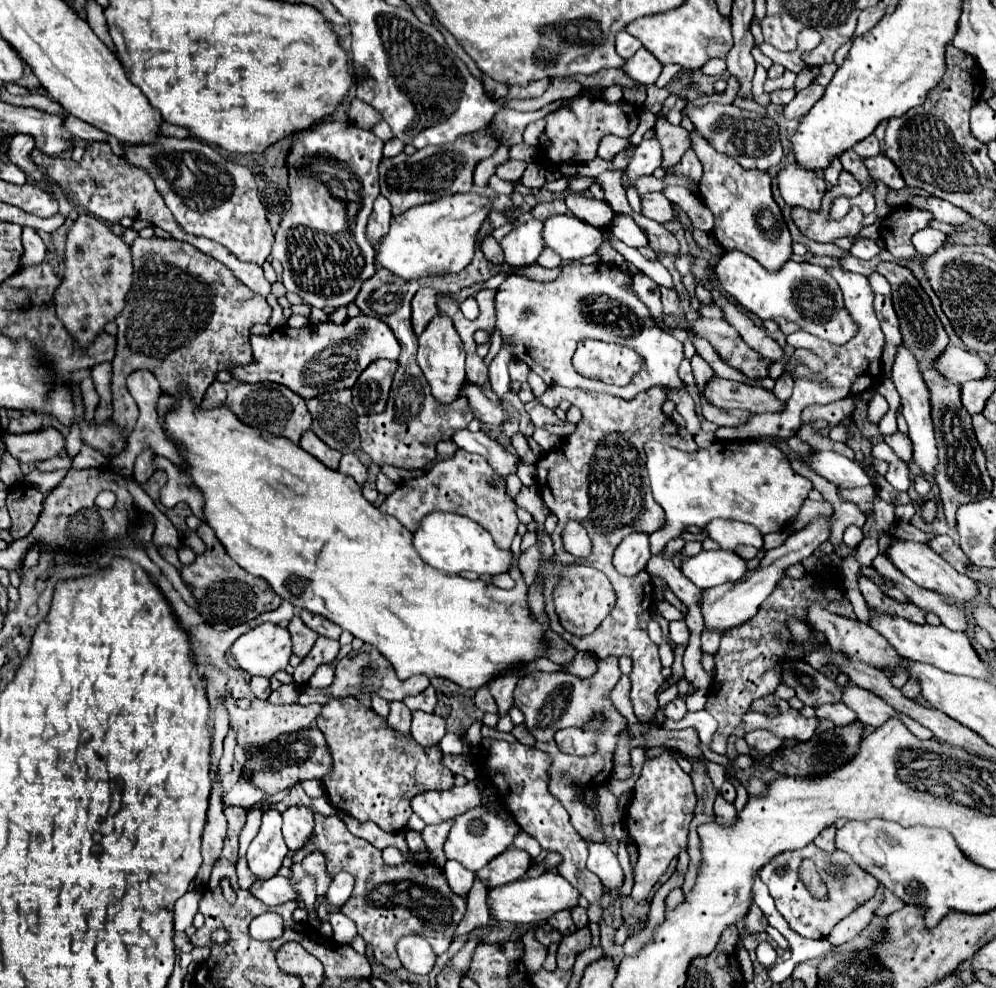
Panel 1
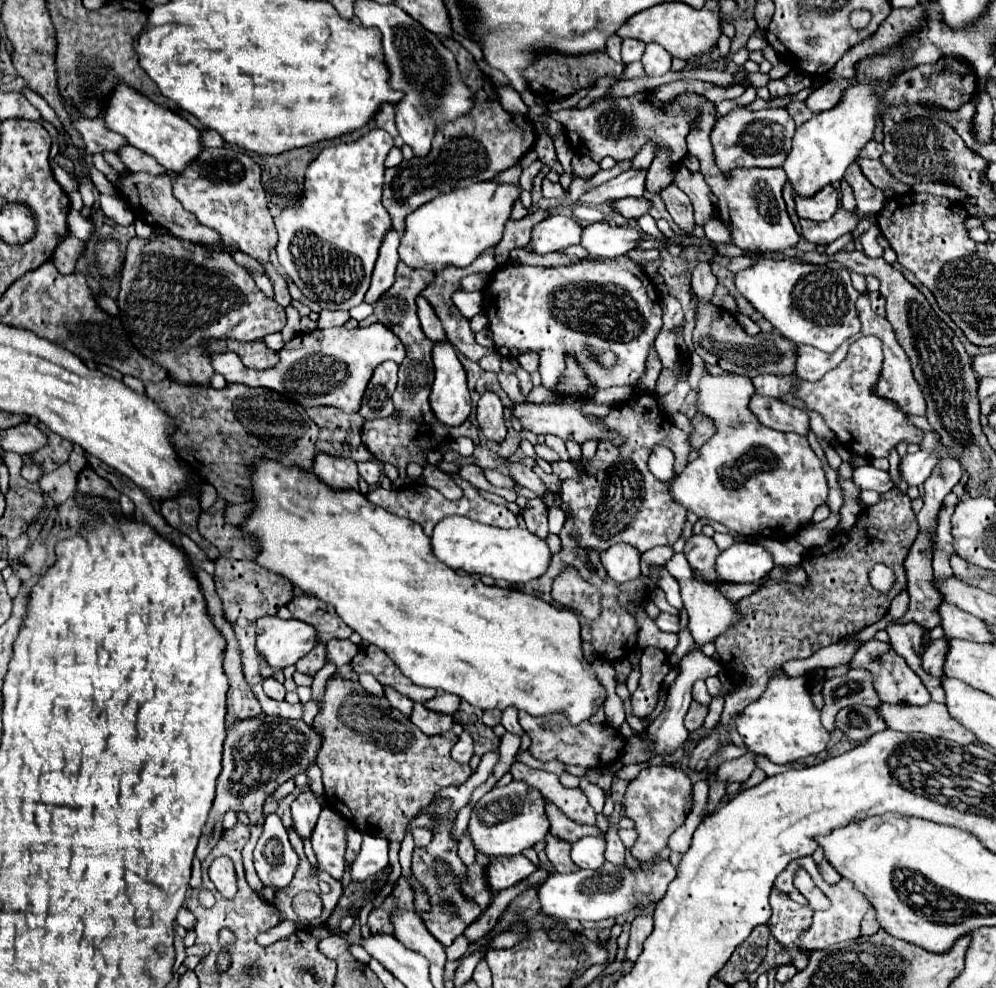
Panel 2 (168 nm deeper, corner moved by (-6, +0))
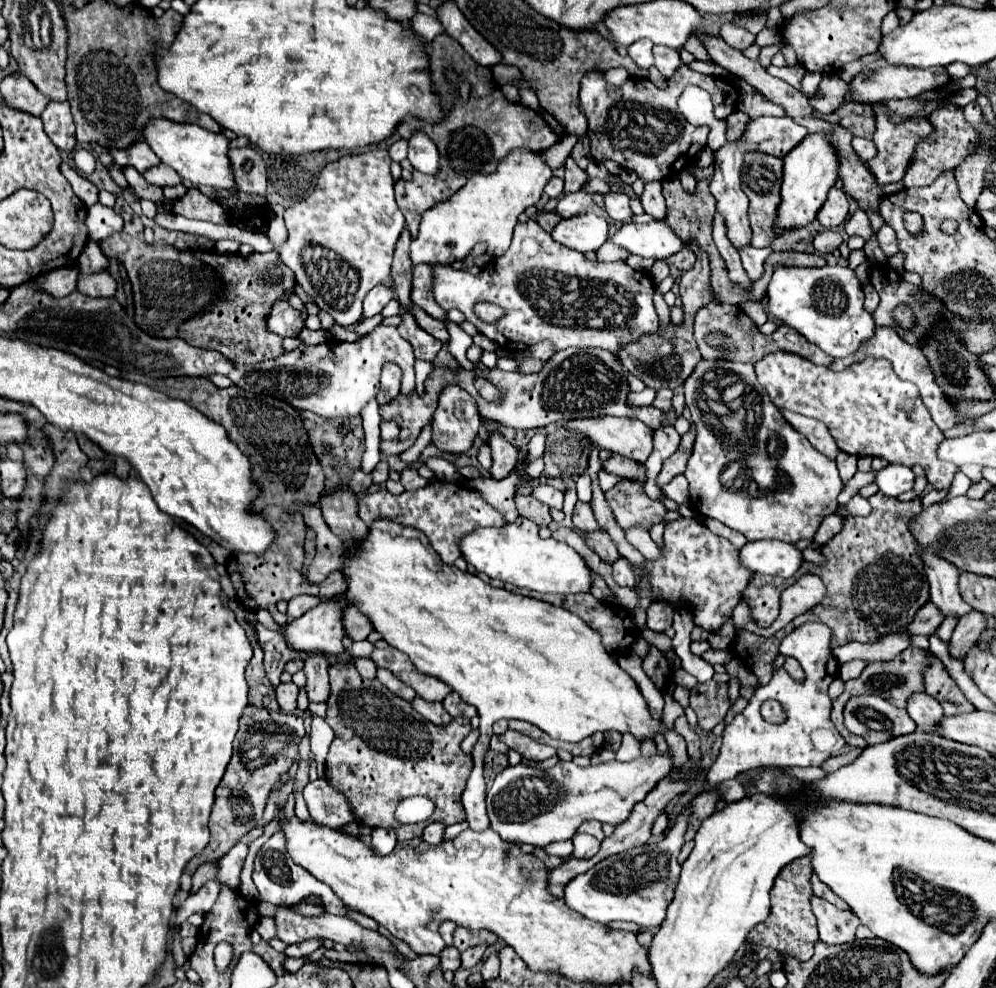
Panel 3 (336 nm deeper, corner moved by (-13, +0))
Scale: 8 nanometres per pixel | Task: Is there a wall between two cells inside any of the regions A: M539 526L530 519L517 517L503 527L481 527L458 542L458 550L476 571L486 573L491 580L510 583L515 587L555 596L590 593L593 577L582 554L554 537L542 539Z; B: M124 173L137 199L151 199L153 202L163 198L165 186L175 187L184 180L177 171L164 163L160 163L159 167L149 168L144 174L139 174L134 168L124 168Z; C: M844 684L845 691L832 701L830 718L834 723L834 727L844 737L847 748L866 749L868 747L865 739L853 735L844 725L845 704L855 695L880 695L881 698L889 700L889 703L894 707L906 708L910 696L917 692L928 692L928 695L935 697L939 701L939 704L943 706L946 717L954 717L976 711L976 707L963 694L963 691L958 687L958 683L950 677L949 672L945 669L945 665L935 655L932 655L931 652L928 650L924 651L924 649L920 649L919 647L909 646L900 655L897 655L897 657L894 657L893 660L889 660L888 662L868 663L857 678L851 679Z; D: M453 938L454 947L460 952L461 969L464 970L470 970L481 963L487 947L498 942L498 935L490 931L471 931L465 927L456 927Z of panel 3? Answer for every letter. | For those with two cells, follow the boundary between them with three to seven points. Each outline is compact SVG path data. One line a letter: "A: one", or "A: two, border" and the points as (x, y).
A: one
B: two, border (143, 174), (142, 176), (146, 180), (163, 187)
C: two, border (926, 651), (925, 655), (928, 658), (928, 665), (922, 676), (925, 691)
D: two, border (487, 946), (485, 944), (469, 946), (460, 952)

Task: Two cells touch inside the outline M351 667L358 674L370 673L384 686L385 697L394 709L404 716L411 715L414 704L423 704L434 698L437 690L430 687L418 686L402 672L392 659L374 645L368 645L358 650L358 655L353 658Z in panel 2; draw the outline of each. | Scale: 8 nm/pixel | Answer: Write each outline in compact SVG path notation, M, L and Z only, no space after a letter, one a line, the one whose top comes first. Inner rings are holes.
M374 645L359 649L358 655L353 658L351 665L354 672L374 675L382 686L394 688L401 695L412 699L415 704L423 704L434 698L438 692L436 689L412 683L408 677L402 675L392 659L382 649L374 647Z
M390 687L384 688L384 692L386 699L393 705L394 709L400 711L404 716L411 715L411 711L415 704L412 699L405 697L405 695L401 695L401 693L398 693L394 688Z

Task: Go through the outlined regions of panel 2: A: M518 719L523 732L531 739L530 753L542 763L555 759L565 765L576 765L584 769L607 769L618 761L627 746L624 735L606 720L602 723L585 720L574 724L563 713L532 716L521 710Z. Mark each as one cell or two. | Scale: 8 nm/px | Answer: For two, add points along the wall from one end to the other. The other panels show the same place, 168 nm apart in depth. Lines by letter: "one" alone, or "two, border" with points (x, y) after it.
A: one

